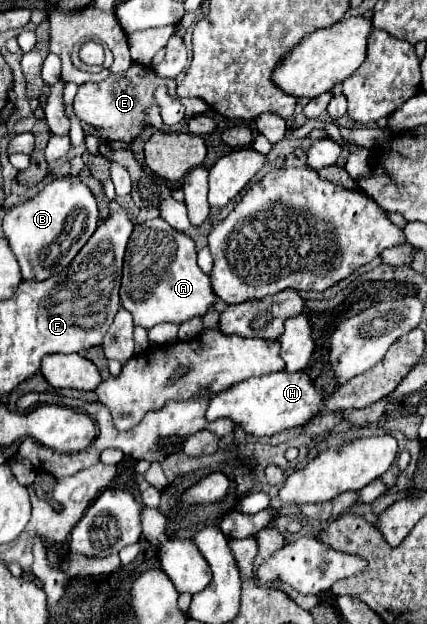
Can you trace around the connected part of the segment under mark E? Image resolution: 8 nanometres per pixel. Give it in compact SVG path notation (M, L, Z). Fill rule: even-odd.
M134 63L128 71L124 73L116 73L110 75L106 81L102 83L84 83L78 87L76 99L74 99L74 113L76 117L80 117L82 121L98 127L102 131L104 141L134 141L140 133L140 129L144 125L154 125L160 131L166 131L158 109L152 103L152 93L156 91L156 87L166 85L168 93L176 99L176 83L172 79L162 79L158 75L154 75L148 67ZM152 113L152 121L148 121L148 115Z

